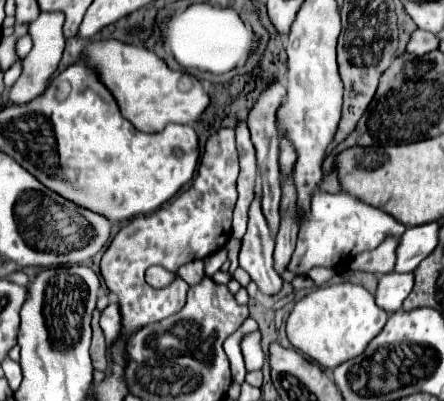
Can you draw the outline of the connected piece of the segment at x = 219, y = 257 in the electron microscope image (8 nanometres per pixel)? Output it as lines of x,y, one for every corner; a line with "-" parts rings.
220,248
214,256
210,256
210,258
204,260
204,264
206,264
206,274
212,276
214,272
220,270
220,266
222,266
224,262
226,262
226,248

